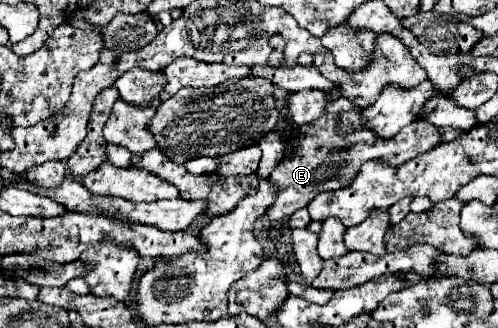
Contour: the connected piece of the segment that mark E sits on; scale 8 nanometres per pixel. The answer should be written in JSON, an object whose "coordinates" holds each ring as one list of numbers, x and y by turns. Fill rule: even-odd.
{"coordinates":[[339,97,337,101,333,101,333,109,329,107,311,125,301,125,297,137,291,141,287,155,273,169,271,181,279,185,279,193,275,203,267,209,267,215,271,221,289,219,297,209,305,207,321,191,335,191,335,189,347,187,359,173,361,165,371,159,383,159,391,165,401,165,441,143,441,135,437,133,437,127,429,125,429,121,417,119,405,129,401,129,395,137,383,139,383,137,377,137,377,133,373,133,371,129,361,129,361,109,353,105,351,101,345,101,345,97],[333,109,337,109,337,115,333,115],[337,129,339,131,345,129,345,133,339,135],[315,149,333,149,333,151,315,151]]}

